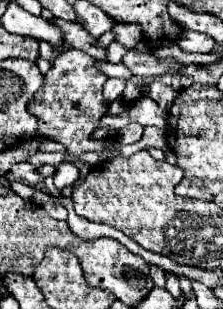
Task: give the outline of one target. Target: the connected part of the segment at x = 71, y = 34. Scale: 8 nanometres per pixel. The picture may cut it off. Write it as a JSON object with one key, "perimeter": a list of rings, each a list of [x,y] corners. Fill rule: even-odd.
{"perimeter":[[[53,19],[51,23],[55,23],[57,27],[63,27],[63,37],[65,37],[63,43],[67,47],[81,49],[95,59],[105,59],[105,49],[97,47],[97,39],[91,37],[83,27],[79,27],[77,23],[67,23],[65,19]]]}

